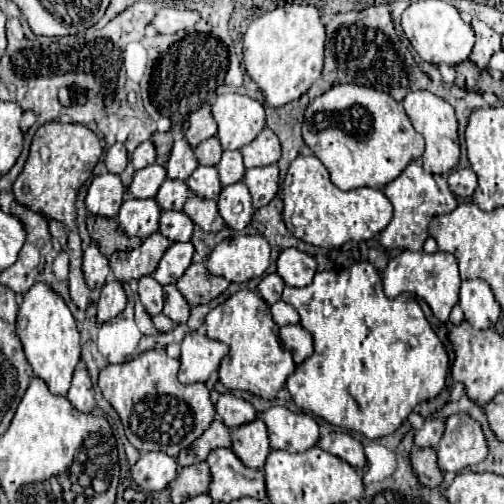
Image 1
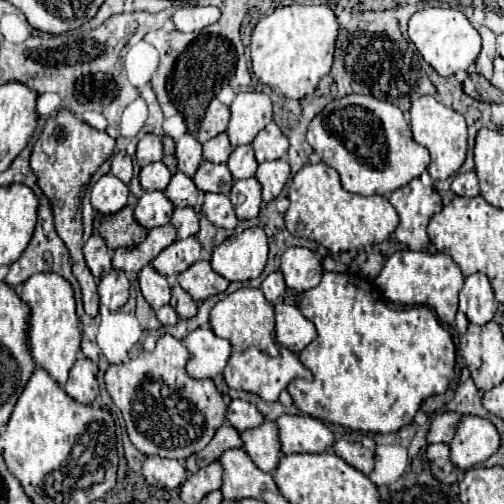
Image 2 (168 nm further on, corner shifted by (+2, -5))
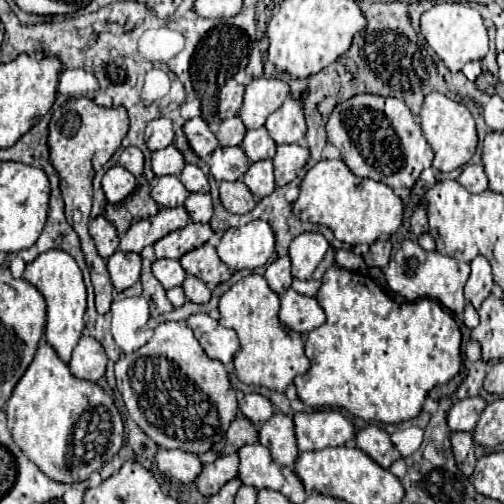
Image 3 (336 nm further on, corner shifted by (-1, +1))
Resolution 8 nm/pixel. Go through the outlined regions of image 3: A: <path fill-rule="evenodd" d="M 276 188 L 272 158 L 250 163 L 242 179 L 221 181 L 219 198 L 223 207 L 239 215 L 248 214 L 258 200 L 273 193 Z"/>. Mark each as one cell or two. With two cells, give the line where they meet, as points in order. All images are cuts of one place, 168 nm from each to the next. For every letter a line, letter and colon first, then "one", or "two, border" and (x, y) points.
A: two, border (242, 179), (242, 182), (258, 199)

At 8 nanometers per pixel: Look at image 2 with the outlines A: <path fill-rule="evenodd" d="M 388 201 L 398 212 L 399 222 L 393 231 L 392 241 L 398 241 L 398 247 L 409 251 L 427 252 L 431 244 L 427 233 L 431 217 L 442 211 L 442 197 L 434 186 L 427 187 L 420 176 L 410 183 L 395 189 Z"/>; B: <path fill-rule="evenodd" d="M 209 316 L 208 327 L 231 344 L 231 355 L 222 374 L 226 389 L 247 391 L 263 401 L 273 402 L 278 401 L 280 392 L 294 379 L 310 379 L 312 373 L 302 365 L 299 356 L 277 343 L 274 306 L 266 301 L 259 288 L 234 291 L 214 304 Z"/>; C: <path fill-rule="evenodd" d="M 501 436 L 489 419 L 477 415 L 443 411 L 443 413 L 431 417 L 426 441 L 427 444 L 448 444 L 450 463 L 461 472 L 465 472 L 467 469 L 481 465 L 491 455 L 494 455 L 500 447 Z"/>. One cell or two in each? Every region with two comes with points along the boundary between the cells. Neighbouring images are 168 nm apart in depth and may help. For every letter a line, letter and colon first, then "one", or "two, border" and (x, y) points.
A: one
B: one
C: two, border (463, 414), (454, 427), (449, 444)

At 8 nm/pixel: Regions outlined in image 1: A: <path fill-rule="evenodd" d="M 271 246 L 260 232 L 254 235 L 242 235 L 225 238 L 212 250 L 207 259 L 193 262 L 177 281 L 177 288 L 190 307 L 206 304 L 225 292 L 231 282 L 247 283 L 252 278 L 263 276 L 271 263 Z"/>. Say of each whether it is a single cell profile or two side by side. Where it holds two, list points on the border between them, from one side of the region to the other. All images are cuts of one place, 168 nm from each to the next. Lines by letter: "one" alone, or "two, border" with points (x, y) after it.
A: two, border (204, 260), (205, 266), (212, 273), (224, 277), (230, 283)

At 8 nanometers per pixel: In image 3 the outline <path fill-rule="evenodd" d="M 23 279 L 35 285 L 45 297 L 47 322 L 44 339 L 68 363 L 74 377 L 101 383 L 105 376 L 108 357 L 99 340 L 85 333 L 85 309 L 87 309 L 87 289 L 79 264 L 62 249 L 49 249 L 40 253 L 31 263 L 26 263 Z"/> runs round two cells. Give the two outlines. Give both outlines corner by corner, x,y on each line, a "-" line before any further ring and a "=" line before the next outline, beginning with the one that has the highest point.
49,249
40,253
31,263
26,263
23,279
35,285
45,297
47,322
44,339
65,363
70,363
72,352
82,334
85,333
85,309
87,309
87,289
79,264
69,253
62,249
=
87,333
82,334
68,363
71,374
79,379
101,383
108,361
105,353
99,340

